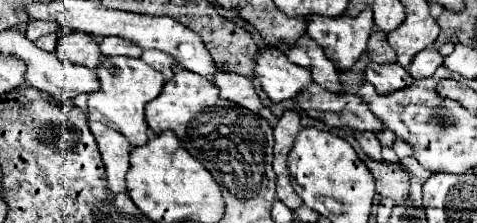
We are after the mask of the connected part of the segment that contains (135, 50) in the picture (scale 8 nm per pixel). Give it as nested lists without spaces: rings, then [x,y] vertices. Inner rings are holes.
[[[105,37],[101,43],[101,53],[107,57],[115,55],[125,55],[125,57],[141,57],[141,49],[121,37]]]

